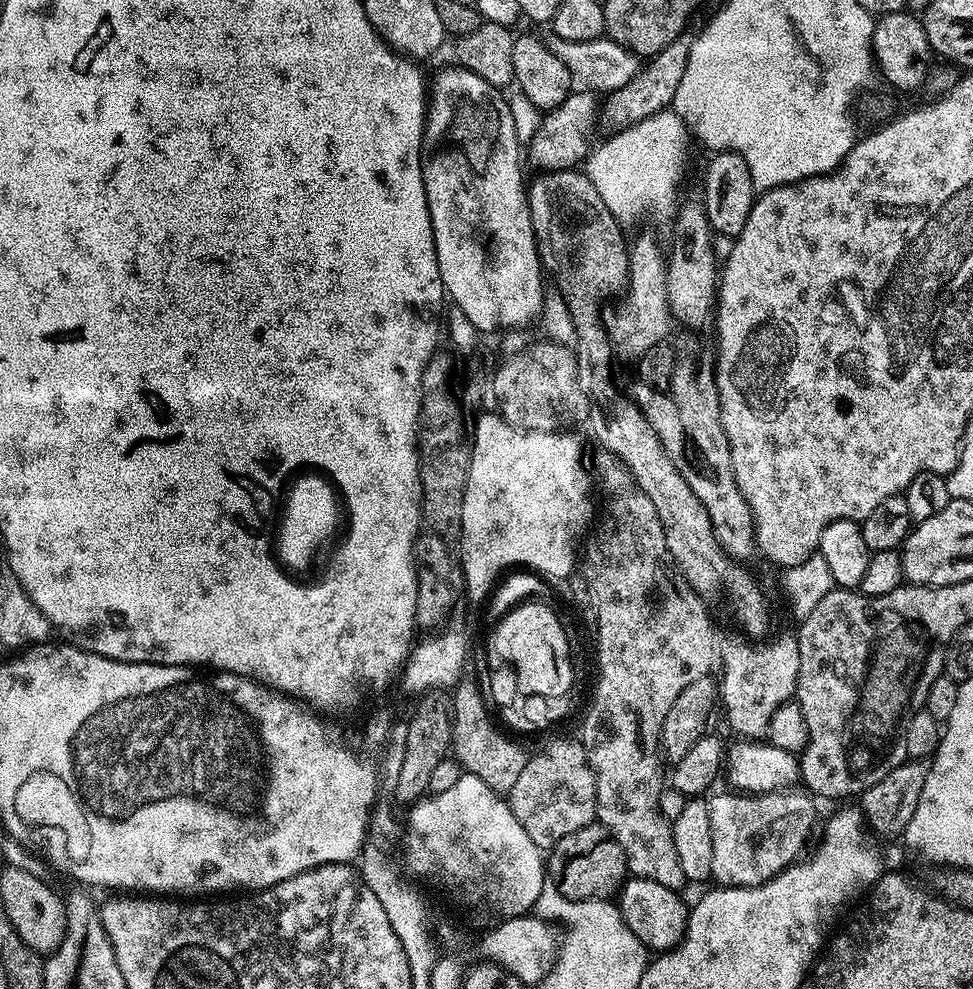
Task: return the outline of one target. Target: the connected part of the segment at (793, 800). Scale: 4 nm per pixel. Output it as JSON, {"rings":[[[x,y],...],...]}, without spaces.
{"rings":[[[804,790],[763,794],[727,791],[717,791],[707,797],[710,834],[714,838],[712,880],[730,888],[753,888],[773,880],[799,857],[796,855],[803,850],[816,824],[814,800]]]}

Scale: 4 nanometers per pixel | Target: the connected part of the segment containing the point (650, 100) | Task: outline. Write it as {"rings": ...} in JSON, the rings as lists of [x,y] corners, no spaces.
{"rings":[[[683,36],[666,46],[658,55],[651,57],[636,73],[634,78],[625,86],[616,91],[607,93],[605,104],[603,101],[600,110],[600,122],[608,130],[618,130],[653,116],[656,112],[665,111],[672,103],[674,94],[677,93],[678,84],[686,70],[689,58],[691,39]]]}

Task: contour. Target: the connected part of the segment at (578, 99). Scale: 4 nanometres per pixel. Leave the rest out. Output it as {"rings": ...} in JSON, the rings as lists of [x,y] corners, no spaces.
{"rings":[[[587,90],[573,91],[556,108],[543,113],[540,125],[532,139],[527,141],[528,160],[537,169],[537,173],[567,172],[575,169],[576,164],[585,159],[590,152],[588,135],[592,132],[592,123],[598,120],[598,100]]]}

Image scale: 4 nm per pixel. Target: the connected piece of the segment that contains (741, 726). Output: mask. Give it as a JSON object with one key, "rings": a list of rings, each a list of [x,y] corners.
{"rings":[[[795,643],[776,644],[773,648],[736,648],[733,652],[723,653],[724,682],[718,686],[718,696],[722,701],[722,712],[728,715],[728,724],[737,732],[737,737],[748,742],[760,742],[769,735],[768,727],[772,722],[772,715],[783,704],[789,703],[796,694],[796,679],[800,669],[800,649]]]}

